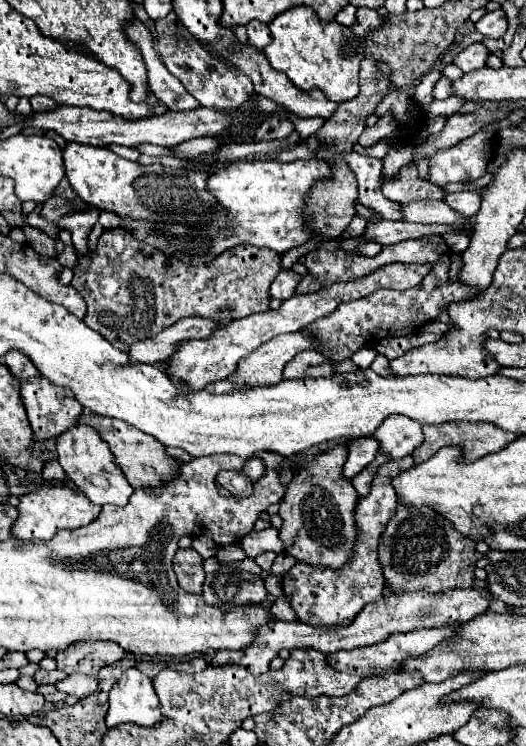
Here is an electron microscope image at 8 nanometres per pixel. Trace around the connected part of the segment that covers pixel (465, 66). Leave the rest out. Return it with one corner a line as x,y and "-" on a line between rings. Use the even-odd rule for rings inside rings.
471,44
453,58
453,64
459,66
463,72
473,72
477,68
483,68
487,58
489,58
489,52
483,44

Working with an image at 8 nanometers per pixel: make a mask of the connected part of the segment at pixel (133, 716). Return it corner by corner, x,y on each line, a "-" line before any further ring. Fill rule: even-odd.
129,668
109,692
107,728
115,728
121,722
155,726
159,720
161,710
151,678
143,676
137,668

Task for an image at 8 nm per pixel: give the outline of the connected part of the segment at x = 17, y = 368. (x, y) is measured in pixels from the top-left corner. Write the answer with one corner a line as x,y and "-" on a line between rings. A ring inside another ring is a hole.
7,352
5,364
15,374
15,378
19,378
19,380
29,380
29,378
37,376
37,368
21,352

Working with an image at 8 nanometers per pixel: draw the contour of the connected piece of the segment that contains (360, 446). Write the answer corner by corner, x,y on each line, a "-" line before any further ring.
361,438
349,443
349,458
343,468
343,476
353,478
357,476
368,464
373,462
379,450
379,440
375,438

